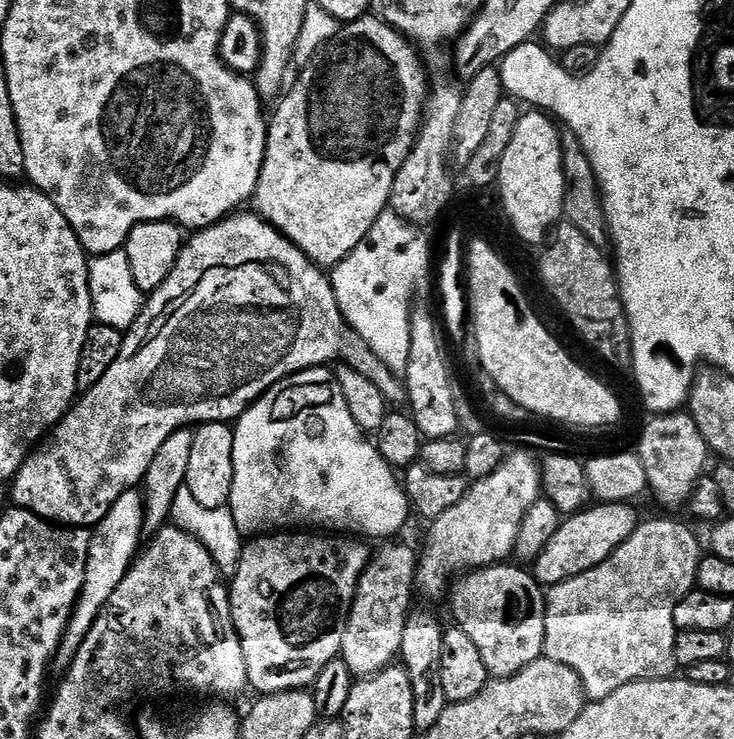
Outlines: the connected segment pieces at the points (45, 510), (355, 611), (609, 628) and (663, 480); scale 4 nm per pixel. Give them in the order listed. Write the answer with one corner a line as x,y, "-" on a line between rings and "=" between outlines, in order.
233,214
208,228
199,229
195,233
196,237
193,240
191,237
185,243
184,248
180,251
178,262
168,275
166,282
162,282
162,286
158,286
155,292
147,297
139,318
133,322
131,328
127,329
122,354
118,354
118,358
114,358
114,366
110,366
110,370
106,370
106,374
102,374
102,382
87,389
73,403
66,415
56,423
55,428
47,437
46,443
29,452
28,457
24,459
24,464
18,469
10,484
12,487
11,503
15,507
24,508
27,512
33,512
35,516
42,517
43,520
50,520
65,526
74,528
95,526
102,518
106,518
110,506
114,502
118,502
118,498
122,498
122,494
126,494
143,481
144,475
150,470
150,462
154,462
154,454
158,454
162,442
166,442
166,438
170,438
170,434
174,434
179,428
235,422
257,398
269,392
275,384
282,382
287,376
293,376
311,368
331,365
333,363
331,360
340,359
341,365
358,370
358,374
362,374
362,378
370,378
370,382
378,384
389,405
407,405
408,390
404,387
403,379
397,373
392,372
390,366
386,366
386,362
382,362
378,358
378,354
374,354
374,350
370,350
370,346
366,346
363,338
345,320
342,310
338,306
338,298
332,289
329,273
318,267
305,252
298,246
294,246
294,242
290,242
290,238
286,238
273,224
268,224
262,217
255,214
240,215
=
388,542
383,545
384,548
380,553
373,555
368,561
366,570
362,574
362,578
358,582
358,590
356,591
356,597
352,603
352,609
348,615
348,621
346,622
346,634
342,638
342,659
346,662
346,666
351,670
353,677
356,680
368,680
372,676
378,675
382,670
393,667
397,663
400,652
402,651
402,634
406,631
406,622
408,621
408,613
413,611
414,603
412,604
412,588
417,587
416,582
416,569
418,567
418,552
417,549
407,548
404,544
392,544
396,542
=
645,519
606,562
594,566
594,570
586,570
586,574
578,574
578,578
547,589
544,656
562,662
562,666
570,666
570,670
578,674
589,701
610,698
614,690
630,682
669,679
677,671
674,642
678,629
674,622
674,606
696,588
701,559
700,540
686,525
676,520
=
687,411
656,414
651,419
640,432
638,447
642,466
646,466
648,492
664,508
680,508
683,504
685,507
695,496
697,484
705,479
710,457
708,443
702,438
702,430
698,430
694,418

